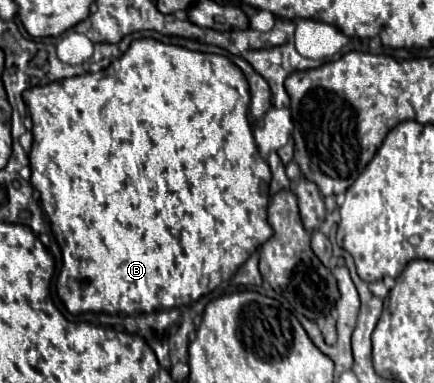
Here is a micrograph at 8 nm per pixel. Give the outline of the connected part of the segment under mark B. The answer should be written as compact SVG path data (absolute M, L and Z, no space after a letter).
M136 39L126 53L114 59L106 69L98 73L86 73L62 81L52 81L42 87L30 87L24 91L24 103L32 117L32 151L30 169L32 185L40 191L40 201L50 217L52 231L62 249L62 271L56 281L58 297L70 313L150 313L158 309L174 309L188 305L202 295L214 291L222 281L228 281L240 265L272 237L272 227L266 221L270 201L270 167L262 159L248 123L250 91L244 73L226 57L198 53L176 45L166 45L156 39Z

